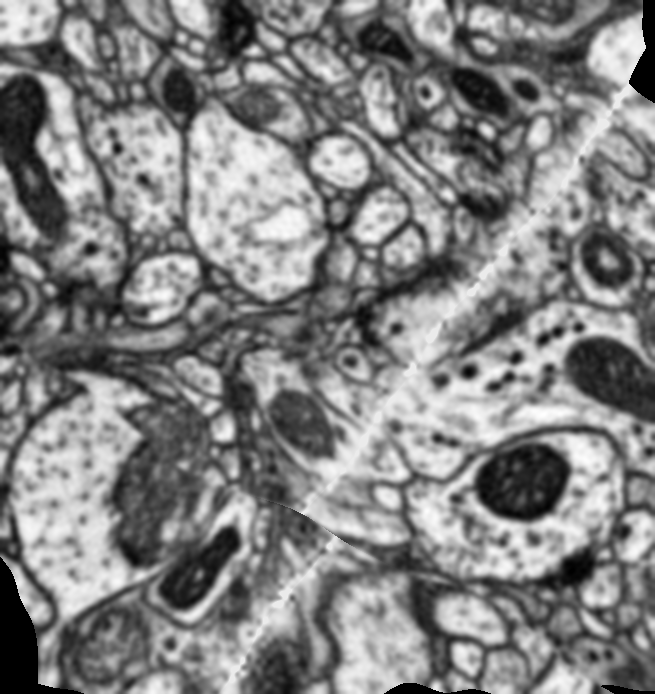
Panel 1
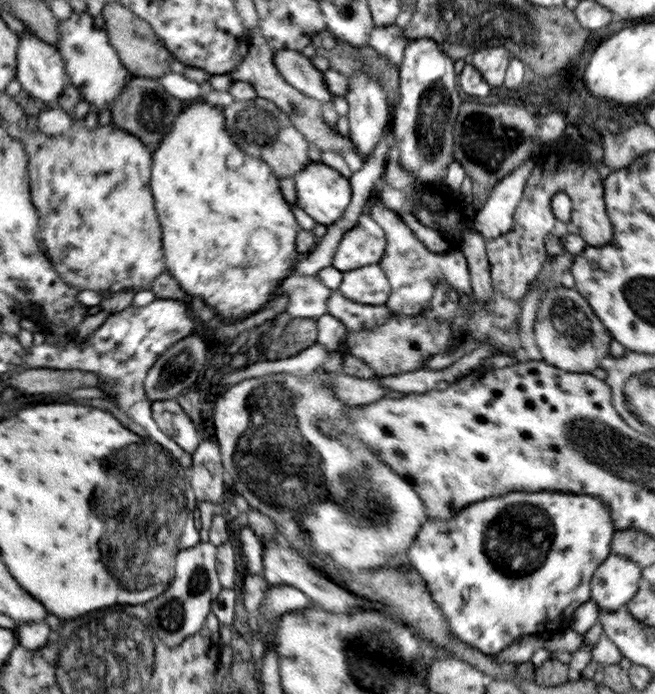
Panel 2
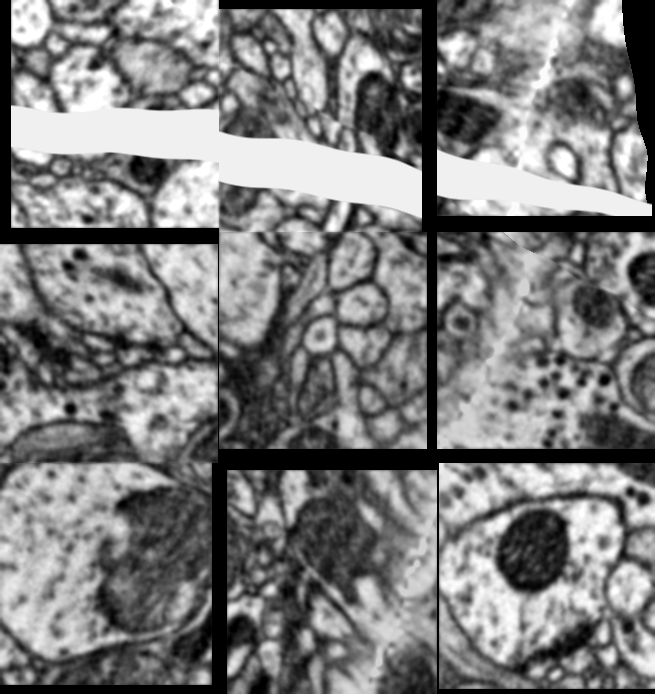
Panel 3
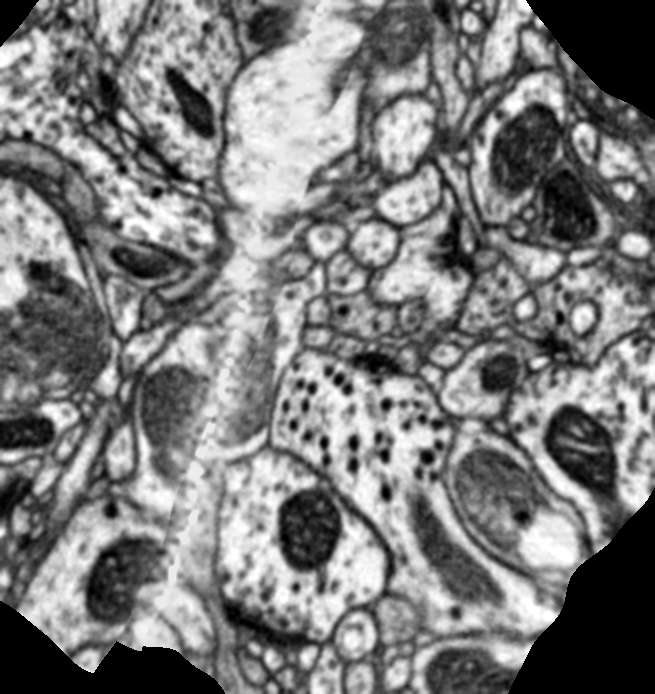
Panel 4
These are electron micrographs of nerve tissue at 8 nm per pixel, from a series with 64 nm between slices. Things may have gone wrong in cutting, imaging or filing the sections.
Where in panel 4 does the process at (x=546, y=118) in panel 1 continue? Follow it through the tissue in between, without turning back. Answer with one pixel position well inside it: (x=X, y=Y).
(x=538, y=265)

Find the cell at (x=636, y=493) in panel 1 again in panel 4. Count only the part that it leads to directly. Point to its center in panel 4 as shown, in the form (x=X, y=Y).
(x=398, y=620)

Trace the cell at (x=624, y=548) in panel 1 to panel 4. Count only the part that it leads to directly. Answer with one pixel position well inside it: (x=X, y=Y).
(x=356, y=637)

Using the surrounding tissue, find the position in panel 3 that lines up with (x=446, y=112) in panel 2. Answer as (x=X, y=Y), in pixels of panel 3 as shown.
(x=390, y=106)

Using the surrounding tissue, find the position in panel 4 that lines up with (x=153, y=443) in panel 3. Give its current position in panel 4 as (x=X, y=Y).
(x=105, y=223)

